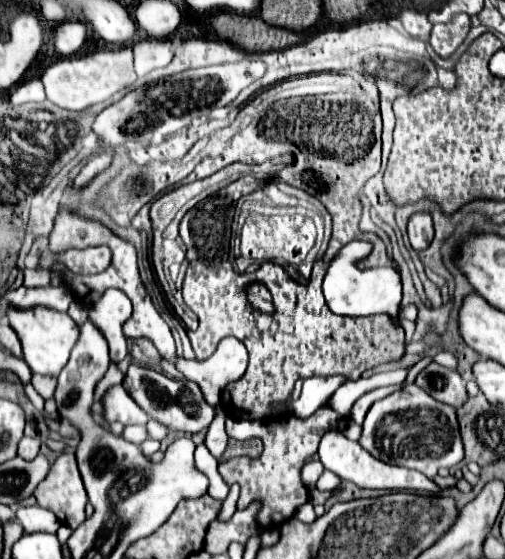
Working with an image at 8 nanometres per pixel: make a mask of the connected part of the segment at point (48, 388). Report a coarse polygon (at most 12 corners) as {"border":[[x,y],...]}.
{"border":[[32,373],[32,385],[44,399],[56,389],[50,375]]}

